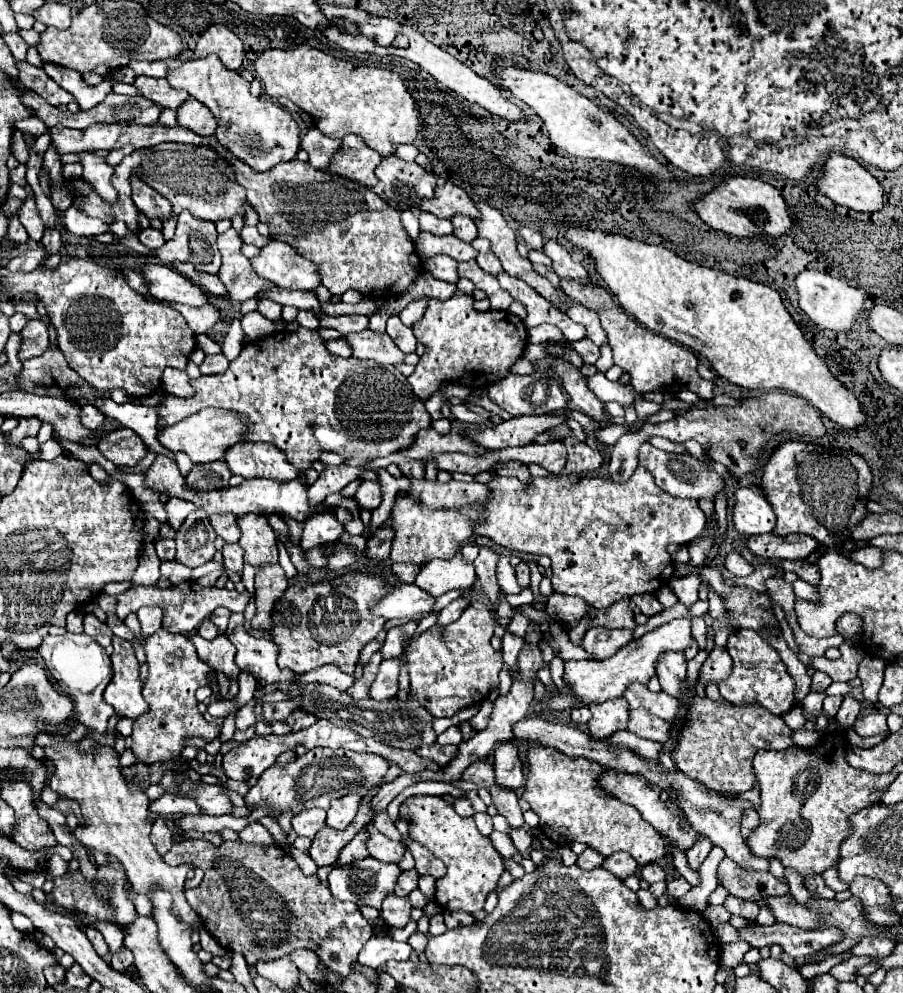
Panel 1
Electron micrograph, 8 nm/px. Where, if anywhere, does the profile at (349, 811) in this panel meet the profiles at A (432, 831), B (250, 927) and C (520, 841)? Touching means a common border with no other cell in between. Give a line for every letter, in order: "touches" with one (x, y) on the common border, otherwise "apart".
A: apart
B: apart
C: apart

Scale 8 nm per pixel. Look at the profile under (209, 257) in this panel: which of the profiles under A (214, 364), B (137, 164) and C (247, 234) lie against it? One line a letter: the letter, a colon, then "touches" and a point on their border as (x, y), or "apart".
A: apart
B: touches (195, 215)
C: apart

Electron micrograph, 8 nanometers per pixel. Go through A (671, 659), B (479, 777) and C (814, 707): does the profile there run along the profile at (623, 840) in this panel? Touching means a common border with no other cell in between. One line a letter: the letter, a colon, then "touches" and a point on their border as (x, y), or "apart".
A: apart
B: apart
C: apart

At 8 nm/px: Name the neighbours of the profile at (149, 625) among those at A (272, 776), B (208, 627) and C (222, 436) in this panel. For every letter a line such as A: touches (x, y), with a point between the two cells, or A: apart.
A: apart
B: apart
C: apart

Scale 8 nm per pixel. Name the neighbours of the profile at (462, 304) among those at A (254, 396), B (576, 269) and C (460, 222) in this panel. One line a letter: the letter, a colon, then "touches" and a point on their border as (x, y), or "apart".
A: touches (413, 391)
B: apart
C: apart

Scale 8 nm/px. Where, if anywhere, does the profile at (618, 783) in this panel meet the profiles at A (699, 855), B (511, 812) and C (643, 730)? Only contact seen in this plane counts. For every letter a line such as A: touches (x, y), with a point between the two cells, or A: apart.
A: touches (694, 844)
B: apart
C: apart

